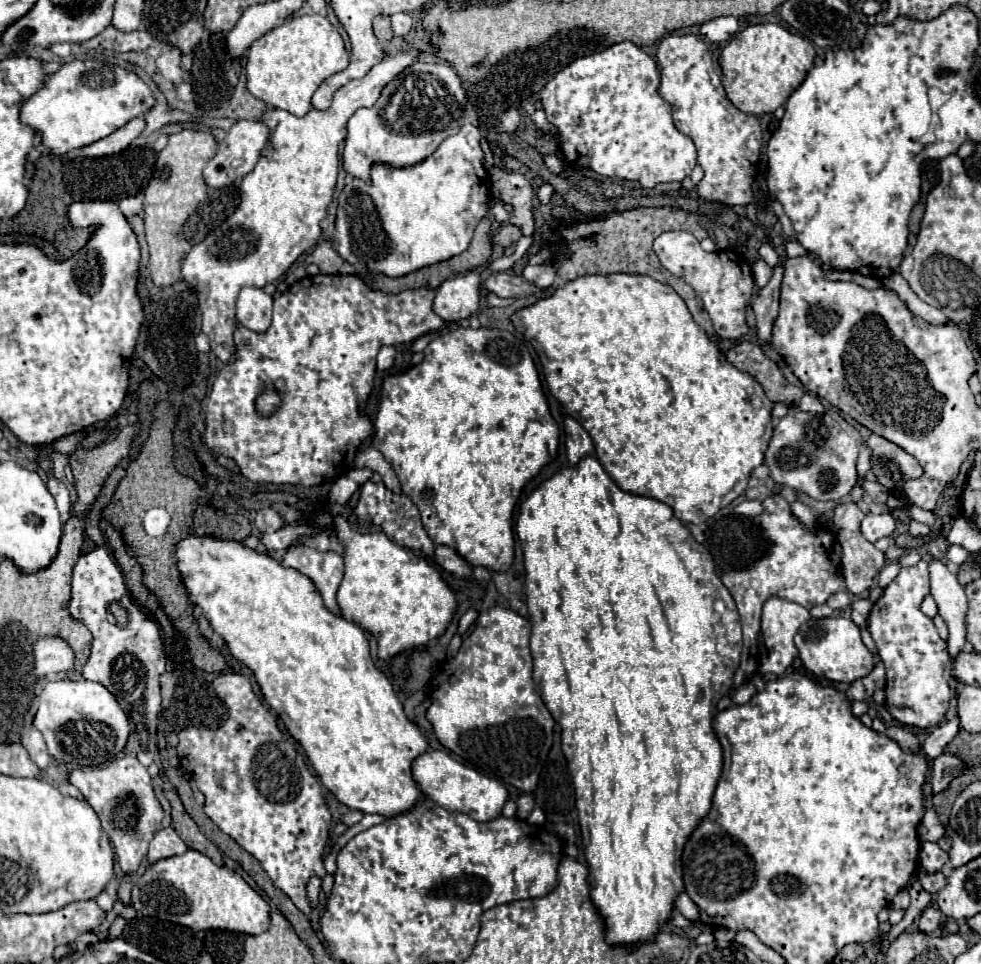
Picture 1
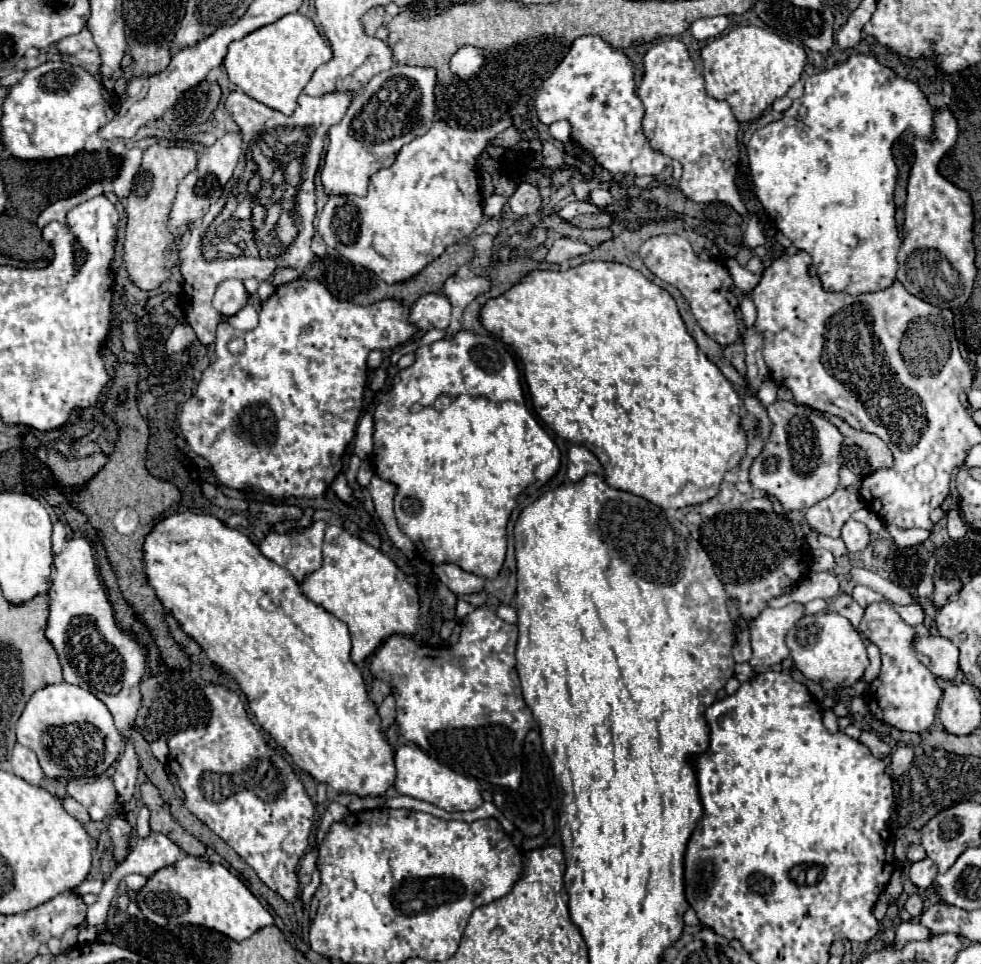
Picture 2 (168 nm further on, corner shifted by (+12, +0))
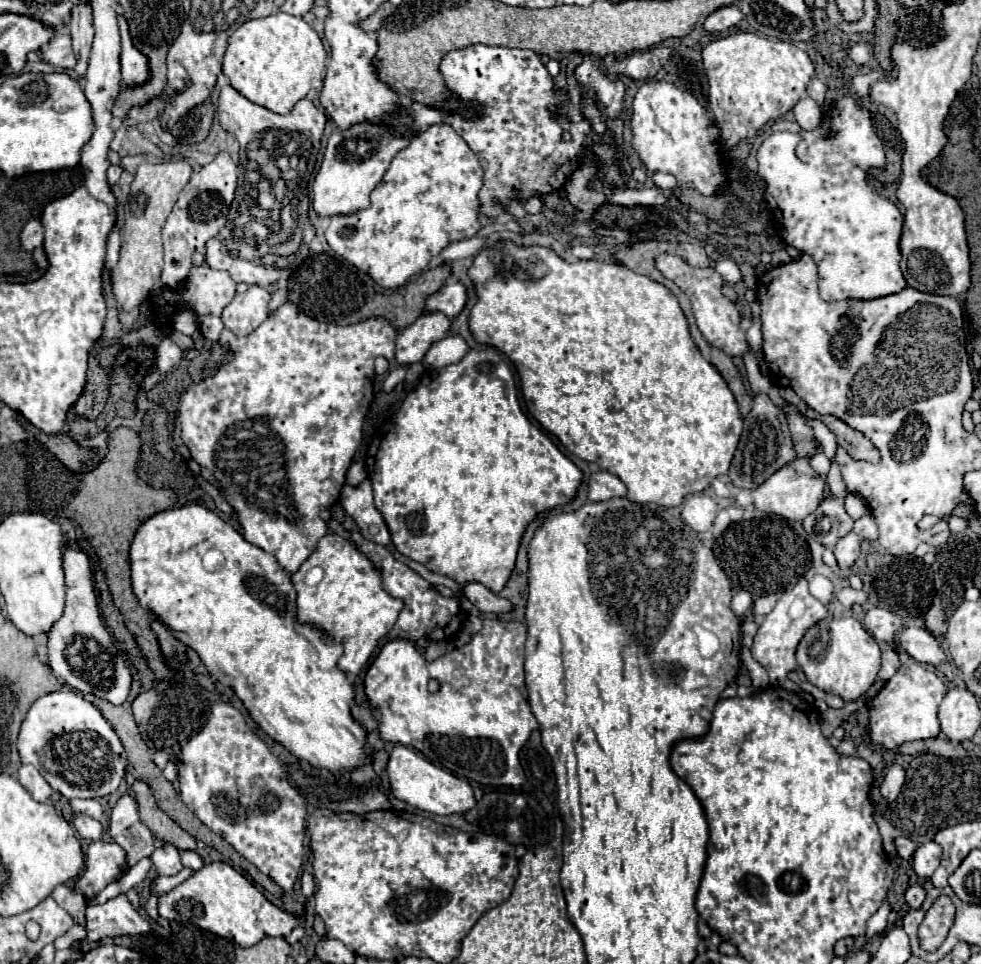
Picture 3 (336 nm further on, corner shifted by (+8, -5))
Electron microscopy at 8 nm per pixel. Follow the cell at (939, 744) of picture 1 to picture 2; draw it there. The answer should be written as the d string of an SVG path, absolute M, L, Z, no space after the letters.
M901 745L893 751L891 755L891 771L893 775L901 775L913 761L913 747L911 745Z

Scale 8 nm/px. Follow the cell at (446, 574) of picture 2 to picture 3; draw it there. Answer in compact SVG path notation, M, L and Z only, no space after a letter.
M467 584L465 588L465 596L467 600L479 610L479 612L493 612L493 614L505 614L513 610L513 604L507 598L501 598L497 594L493 594L489 588L485 588L483 584Z

